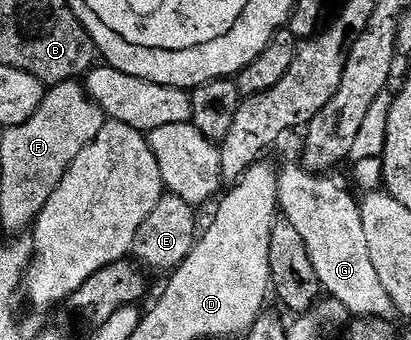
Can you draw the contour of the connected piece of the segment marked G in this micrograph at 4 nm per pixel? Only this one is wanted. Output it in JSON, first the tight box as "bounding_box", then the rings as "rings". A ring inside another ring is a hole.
{"bounding_box":[278,164,395,317],"rings":[[[295,164],[278,169],[279,207],[282,219],[290,222],[293,230],[301,234],[301,242],[305,242],[305,250],[309,252],[309,262],[317,272],[320,289],[328,297],[343,303],[352,317],[394,317],[395,304],[389,294],[385,294],[385,286],[381,286],[381,278],[377,278],[373,258],[369,258],[369,246],[365,246],[360,201],[354,200],[333,181],[326,180],[326,175]]]}

